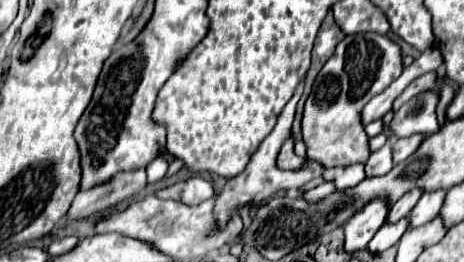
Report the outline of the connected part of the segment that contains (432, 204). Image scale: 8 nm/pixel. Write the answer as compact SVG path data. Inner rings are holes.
M446 190L424 192L408 216L410 226L416 228L416 226L422 226L422 224L428 224L430 220L434 220L440 214L440 208L444 204L444 196L446 196Z

